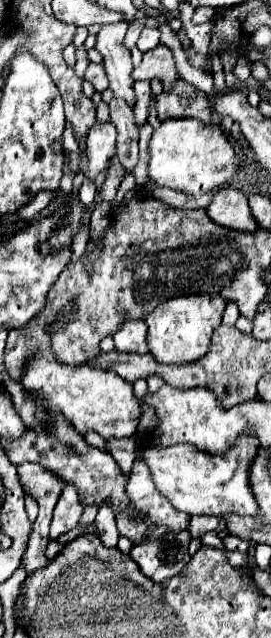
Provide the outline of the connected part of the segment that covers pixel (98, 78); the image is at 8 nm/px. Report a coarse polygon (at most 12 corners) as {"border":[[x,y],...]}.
{"border":[[89,63],[85,81],[99,93],[107,89],[107,75],[97,63]]}

